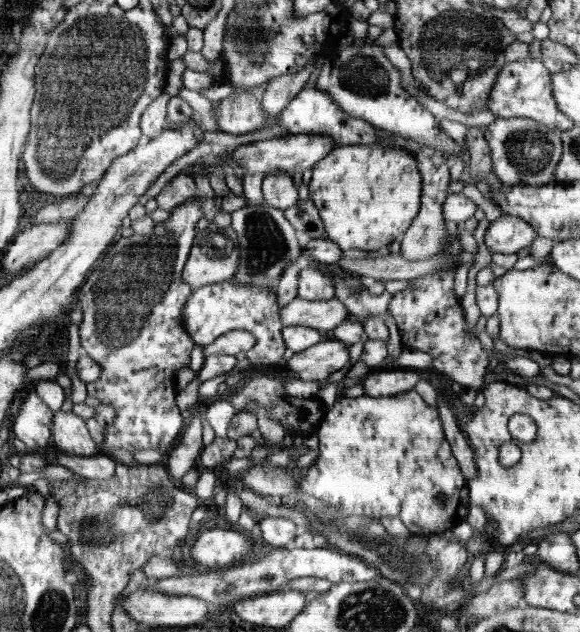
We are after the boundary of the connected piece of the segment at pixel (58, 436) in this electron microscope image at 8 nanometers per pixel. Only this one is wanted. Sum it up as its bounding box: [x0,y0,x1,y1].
[51,409,99,457]

